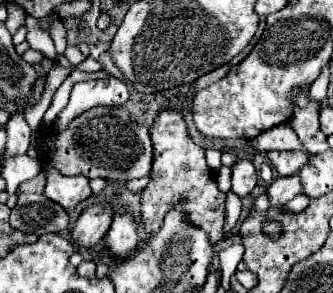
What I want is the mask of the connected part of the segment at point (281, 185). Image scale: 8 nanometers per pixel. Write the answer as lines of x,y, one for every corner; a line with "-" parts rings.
287,175
287,177
277,177
271,187
267,189
269,201
271,205
283,205
287,201
291,201
295,195
301,193
301,185
299,185
299,175

